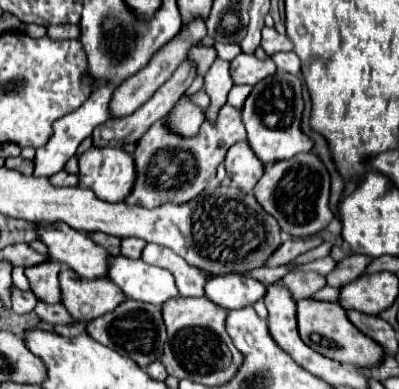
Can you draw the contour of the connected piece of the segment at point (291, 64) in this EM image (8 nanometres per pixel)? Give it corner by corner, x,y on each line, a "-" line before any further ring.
287,51
287,53
275,53
271,59
275,61
277,71
287,71
287,73
293,73
293,75
301,77
299,57
297,57
293,51

